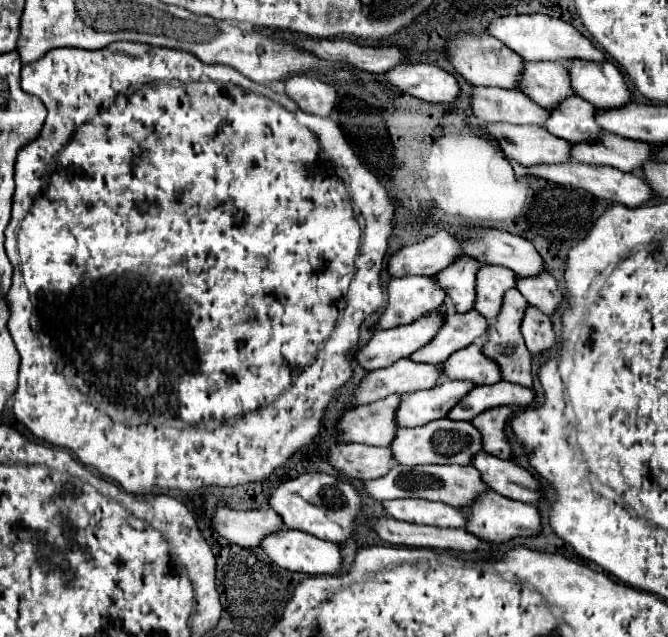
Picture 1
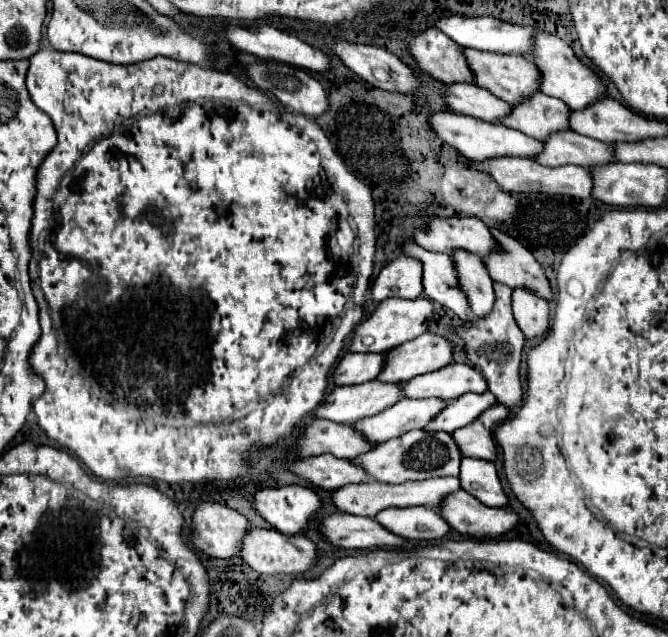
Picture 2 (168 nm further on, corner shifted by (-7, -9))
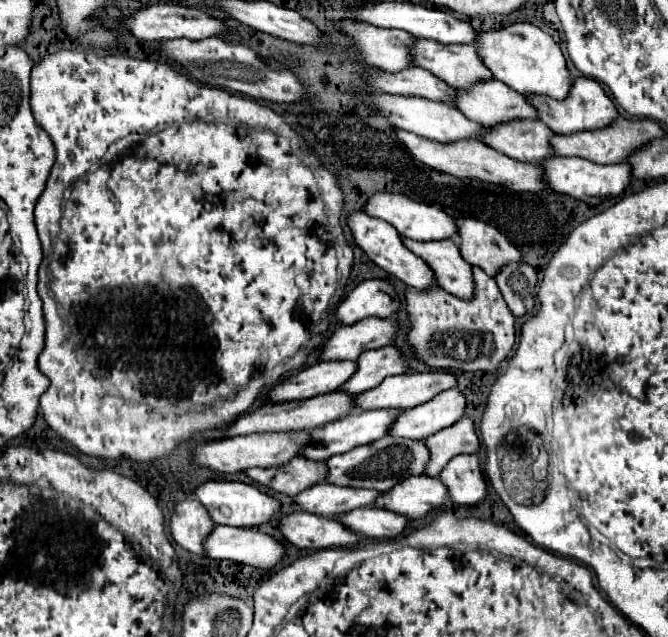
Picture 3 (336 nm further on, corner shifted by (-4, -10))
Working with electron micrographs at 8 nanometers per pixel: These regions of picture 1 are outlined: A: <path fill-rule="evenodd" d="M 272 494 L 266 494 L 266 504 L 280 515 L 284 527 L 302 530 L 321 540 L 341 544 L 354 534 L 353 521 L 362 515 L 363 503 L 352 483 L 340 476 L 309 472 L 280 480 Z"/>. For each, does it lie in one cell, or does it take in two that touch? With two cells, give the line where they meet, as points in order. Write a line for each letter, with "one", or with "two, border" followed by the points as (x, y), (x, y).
A: one

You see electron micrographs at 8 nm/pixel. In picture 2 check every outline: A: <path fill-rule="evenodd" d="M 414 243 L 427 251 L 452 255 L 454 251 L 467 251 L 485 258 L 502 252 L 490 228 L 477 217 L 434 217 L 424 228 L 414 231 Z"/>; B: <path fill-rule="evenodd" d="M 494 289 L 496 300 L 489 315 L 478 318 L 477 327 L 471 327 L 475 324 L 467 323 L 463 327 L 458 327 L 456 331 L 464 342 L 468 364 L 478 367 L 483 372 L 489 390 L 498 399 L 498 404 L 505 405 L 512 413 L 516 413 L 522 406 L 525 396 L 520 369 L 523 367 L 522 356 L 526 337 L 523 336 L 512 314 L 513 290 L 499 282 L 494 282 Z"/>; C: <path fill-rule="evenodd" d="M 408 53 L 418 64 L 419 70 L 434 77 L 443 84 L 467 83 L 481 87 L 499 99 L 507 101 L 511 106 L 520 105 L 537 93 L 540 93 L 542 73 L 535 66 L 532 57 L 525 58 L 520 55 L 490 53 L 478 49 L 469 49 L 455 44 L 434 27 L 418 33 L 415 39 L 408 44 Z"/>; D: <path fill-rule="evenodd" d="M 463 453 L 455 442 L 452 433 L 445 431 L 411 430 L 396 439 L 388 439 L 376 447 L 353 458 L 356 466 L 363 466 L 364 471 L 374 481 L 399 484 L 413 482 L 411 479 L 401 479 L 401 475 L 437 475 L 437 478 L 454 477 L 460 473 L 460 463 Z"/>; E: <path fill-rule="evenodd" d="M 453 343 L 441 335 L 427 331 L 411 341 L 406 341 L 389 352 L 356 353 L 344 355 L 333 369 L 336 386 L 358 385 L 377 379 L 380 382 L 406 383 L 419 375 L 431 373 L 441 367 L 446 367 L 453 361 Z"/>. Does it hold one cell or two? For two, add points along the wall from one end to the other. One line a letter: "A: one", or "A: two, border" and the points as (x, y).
A: one
B: one
C: two, border (464, 48), (463, 57), (476, 84)
D: one
E: two, border (388, 352), (384, 356), (382, 369), (377, 378)

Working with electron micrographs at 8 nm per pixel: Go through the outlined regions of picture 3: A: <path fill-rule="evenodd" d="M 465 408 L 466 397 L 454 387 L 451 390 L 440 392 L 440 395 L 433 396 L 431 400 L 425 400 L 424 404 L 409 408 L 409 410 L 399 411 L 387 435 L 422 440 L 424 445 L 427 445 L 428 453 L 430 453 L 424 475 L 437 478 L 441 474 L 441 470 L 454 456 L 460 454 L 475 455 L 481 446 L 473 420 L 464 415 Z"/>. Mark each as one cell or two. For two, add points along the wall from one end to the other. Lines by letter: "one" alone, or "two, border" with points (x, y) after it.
A: two, border (464, 415), (446, 427), (421, 439)

